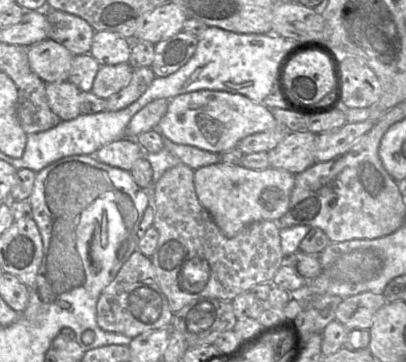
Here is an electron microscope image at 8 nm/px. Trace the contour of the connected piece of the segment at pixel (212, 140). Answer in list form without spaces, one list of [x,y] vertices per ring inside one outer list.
[[[204,89],[170,99],[167,112],[160,120],[157,130],[173,143],[222,153],[237,147],[249,135],[274,130],[278,126],[271,109],[263,103],[241,94]]]

